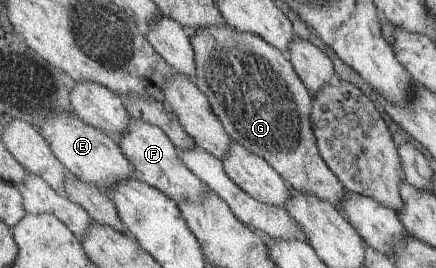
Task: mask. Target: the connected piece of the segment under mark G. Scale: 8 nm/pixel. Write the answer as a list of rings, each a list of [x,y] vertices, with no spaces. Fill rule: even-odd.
[[[231,25],[199,28],[189,32],[196,55],[197,85],[211,102],[213,111],[225,126],[233,140],[244,145],[249,151],[264,157],[287,181],[306,194],[329,200],[343,210],[346,191],[342,181],[328,166],[321,155],[318,139],[312,122],[313,93],[304,84],[288,55],[267,43],[260,35],[240,32]]]

